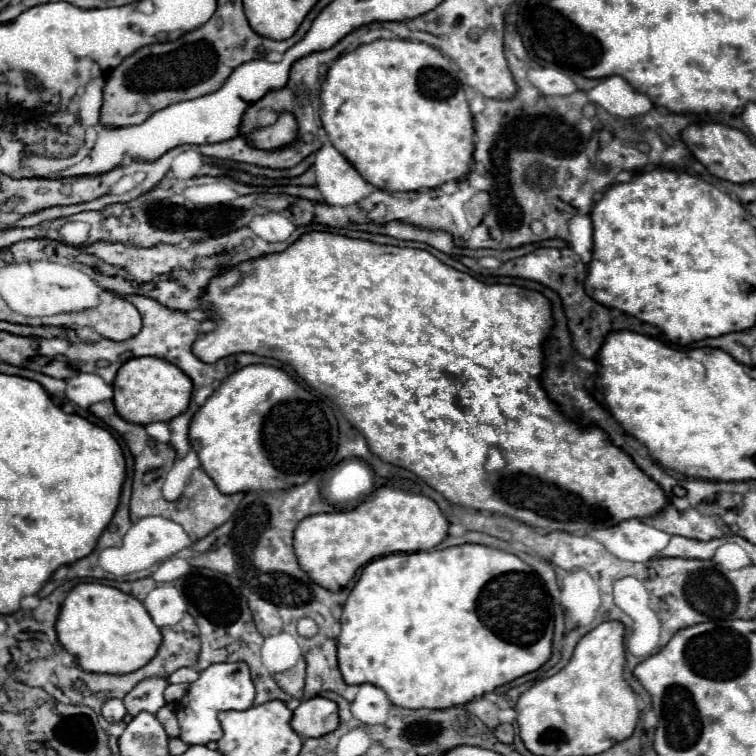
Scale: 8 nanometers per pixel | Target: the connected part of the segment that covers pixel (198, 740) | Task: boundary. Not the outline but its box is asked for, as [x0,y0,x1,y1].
[176,663,254,745]

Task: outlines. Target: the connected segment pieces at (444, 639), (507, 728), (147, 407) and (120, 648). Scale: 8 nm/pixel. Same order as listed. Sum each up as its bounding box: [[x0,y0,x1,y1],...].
[[337,543,554,709],[494,723,514,745],[114,357,192,425],[56,583,160,673]]

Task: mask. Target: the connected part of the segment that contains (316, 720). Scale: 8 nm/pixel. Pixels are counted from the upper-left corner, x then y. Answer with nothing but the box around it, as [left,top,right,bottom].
[290,697,338,739]

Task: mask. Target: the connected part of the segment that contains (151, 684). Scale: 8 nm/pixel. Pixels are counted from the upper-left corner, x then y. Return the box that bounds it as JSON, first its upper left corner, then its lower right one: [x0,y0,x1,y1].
[122,677,168,715]

